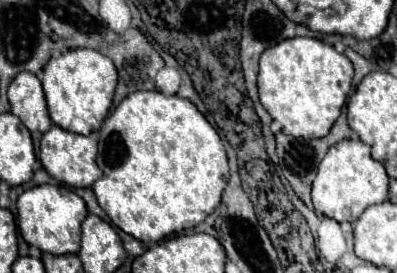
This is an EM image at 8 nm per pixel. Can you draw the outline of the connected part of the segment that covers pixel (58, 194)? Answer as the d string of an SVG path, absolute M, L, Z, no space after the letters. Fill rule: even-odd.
M42 184L34 186L18 196L18 228L22 238L30 246L38 246L48 254L76 254L80 248L80 222L88 210L84 200L66 186Z

